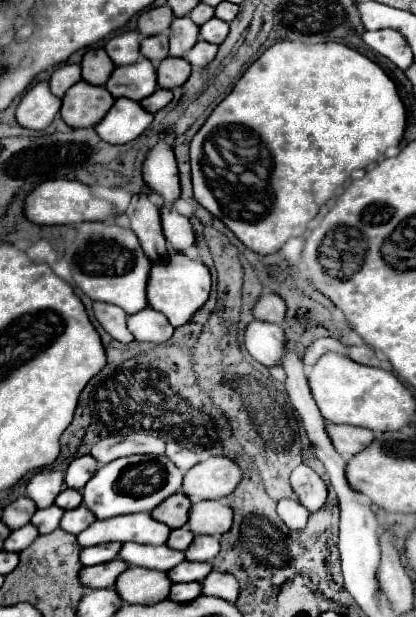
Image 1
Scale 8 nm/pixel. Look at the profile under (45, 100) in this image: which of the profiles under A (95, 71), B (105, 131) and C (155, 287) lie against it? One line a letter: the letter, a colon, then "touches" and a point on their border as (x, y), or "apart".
A: apart
B: apart
C: apart

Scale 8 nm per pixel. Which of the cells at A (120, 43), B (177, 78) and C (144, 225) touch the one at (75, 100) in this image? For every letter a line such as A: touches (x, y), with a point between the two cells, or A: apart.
A: apart
B: apart
C: apart

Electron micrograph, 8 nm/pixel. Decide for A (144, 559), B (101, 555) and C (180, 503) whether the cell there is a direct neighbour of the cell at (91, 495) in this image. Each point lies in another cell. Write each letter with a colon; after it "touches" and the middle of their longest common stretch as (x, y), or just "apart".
A: apart
B: apart
C: touches (164, 499)

